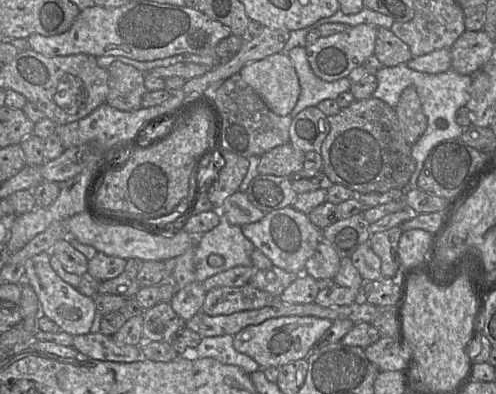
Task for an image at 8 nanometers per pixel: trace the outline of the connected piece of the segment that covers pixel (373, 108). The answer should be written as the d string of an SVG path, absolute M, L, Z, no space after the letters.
M377 98L355 100L336 115L328 117L330 130L320 148L321 172L333 183L357 194L384 193L392 189L406 190L416 168L411 146L406 142L395 109Z

